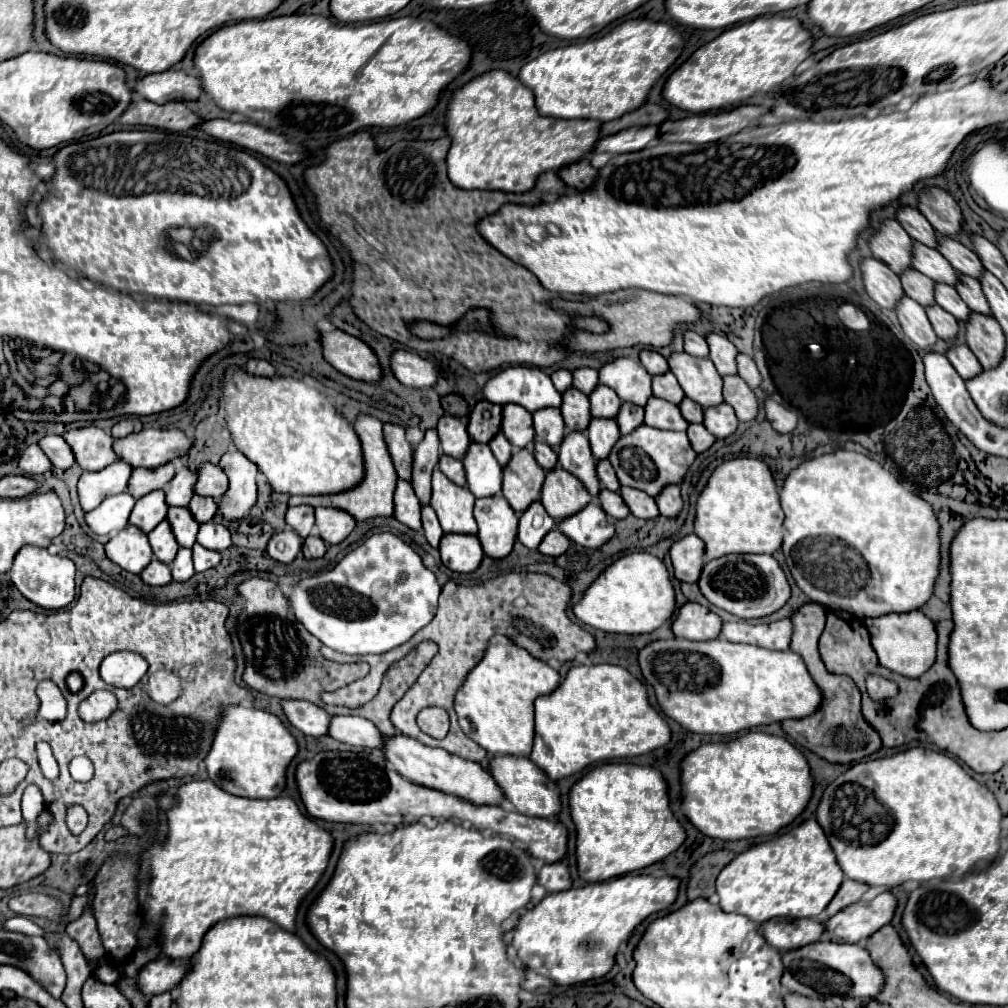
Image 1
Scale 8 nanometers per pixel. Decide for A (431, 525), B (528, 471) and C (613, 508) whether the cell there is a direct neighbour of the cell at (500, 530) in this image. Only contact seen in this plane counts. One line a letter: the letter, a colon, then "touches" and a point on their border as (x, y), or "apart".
A: apart
B: touches (510, 504)
C: apart

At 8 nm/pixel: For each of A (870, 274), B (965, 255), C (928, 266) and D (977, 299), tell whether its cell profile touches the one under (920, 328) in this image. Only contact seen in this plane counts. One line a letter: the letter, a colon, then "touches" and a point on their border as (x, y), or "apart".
A: touches (897, 302)
B: apart
C: apart
D: apart

